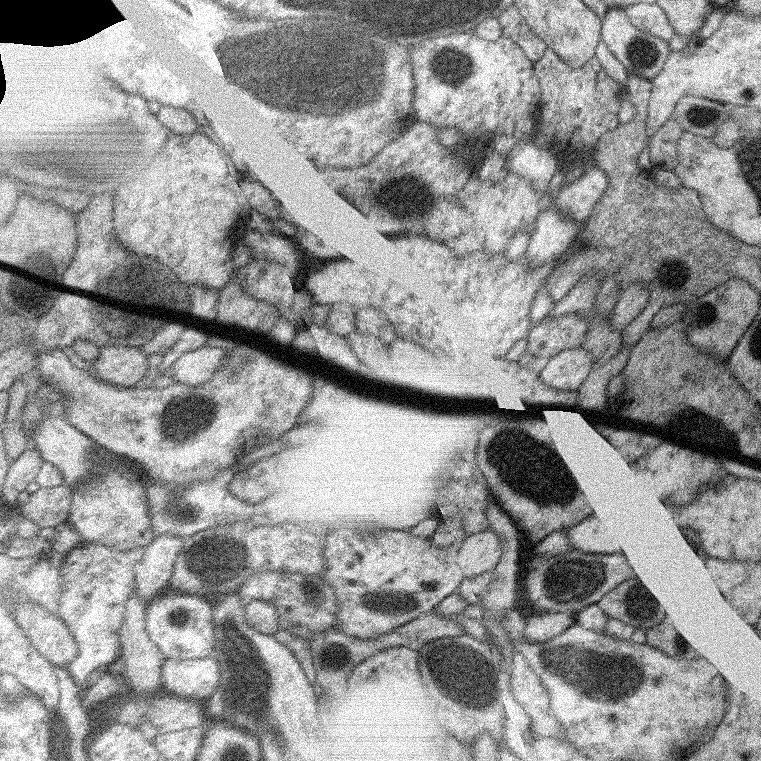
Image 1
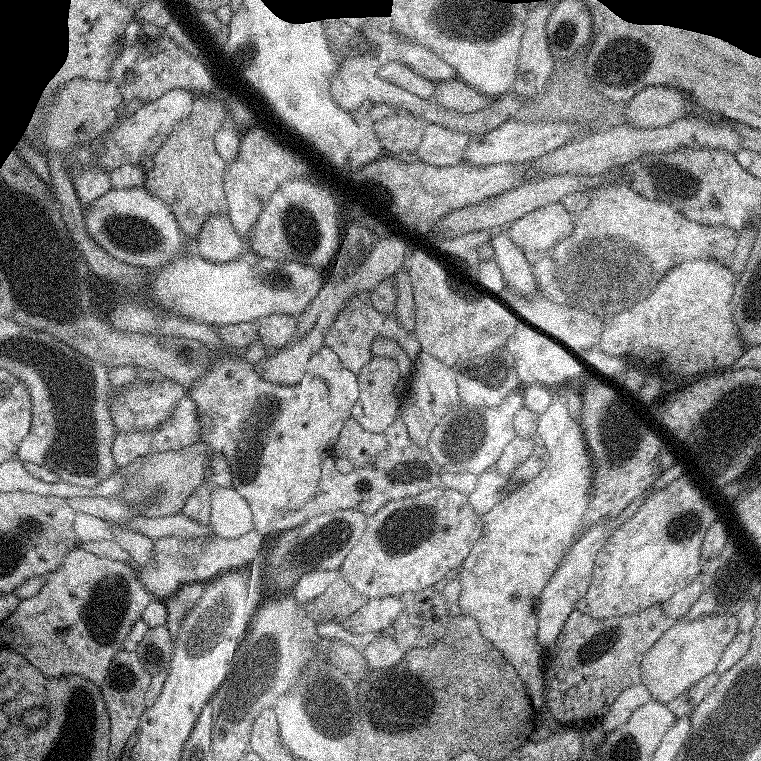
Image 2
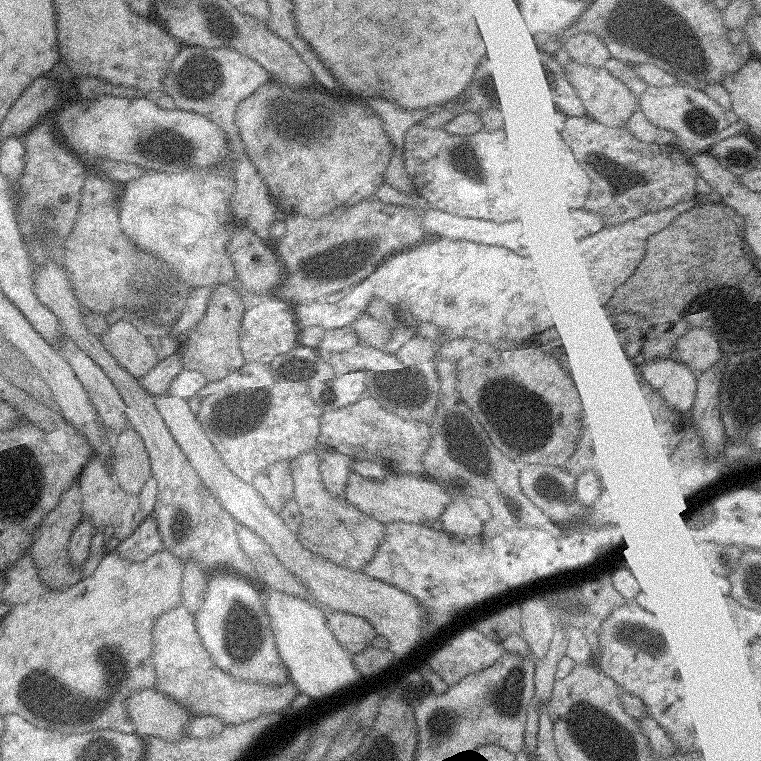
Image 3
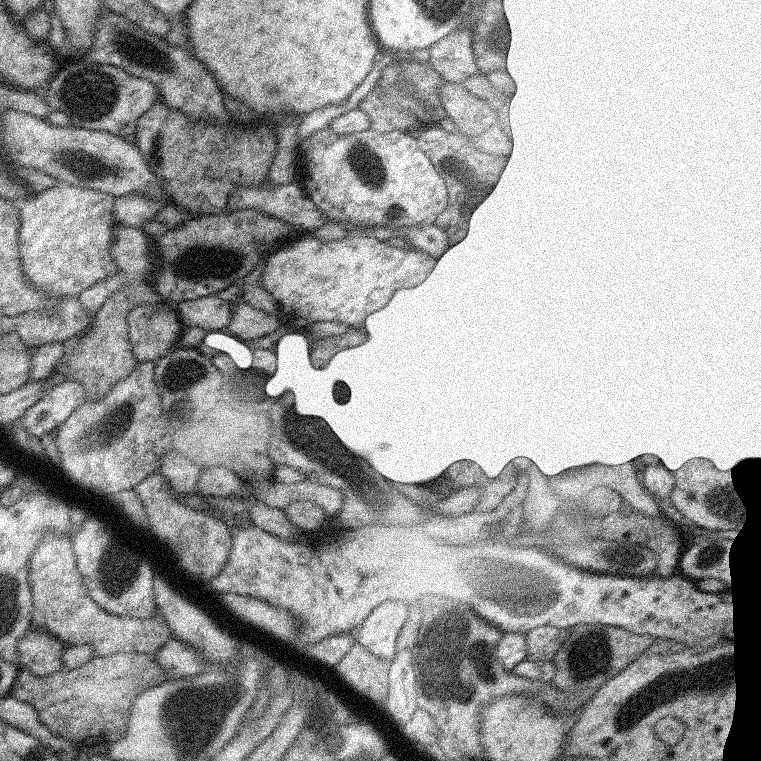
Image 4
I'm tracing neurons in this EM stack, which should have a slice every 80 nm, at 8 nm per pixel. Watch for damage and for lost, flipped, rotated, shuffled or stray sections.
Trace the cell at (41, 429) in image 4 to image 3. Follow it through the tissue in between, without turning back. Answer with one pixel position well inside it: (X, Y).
(189, 382)

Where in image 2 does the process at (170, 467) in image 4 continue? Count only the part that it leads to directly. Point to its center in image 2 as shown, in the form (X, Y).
(384, 347)

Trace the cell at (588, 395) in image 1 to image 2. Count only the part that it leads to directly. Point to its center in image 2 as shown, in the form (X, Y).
(338, 603)

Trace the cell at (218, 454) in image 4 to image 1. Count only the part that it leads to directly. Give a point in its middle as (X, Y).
(336, 403)

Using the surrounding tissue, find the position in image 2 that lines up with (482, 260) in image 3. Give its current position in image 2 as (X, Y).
(554, 551)

